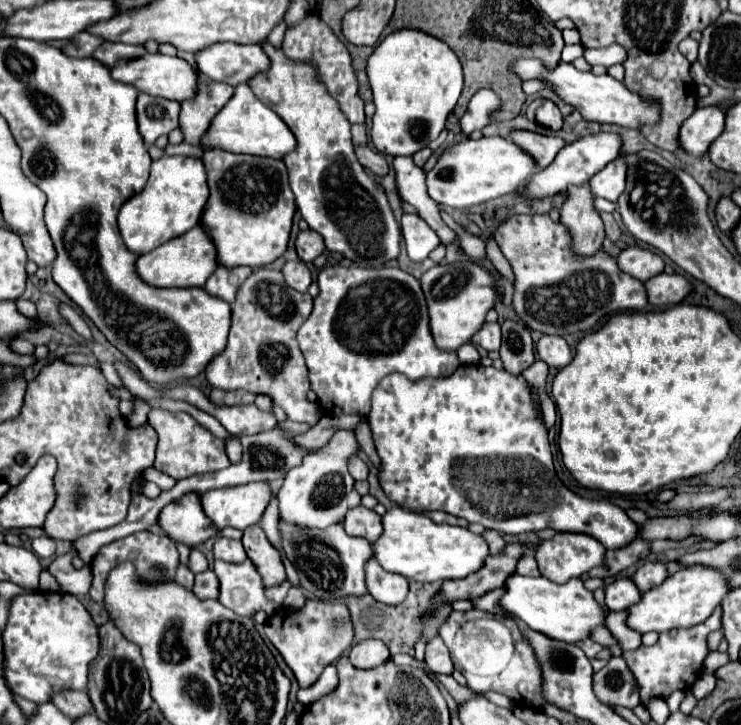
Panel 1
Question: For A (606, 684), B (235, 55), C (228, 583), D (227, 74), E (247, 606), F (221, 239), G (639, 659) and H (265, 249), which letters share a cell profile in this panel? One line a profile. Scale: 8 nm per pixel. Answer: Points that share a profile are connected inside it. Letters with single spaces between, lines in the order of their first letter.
A
B D
C E
F H
G

